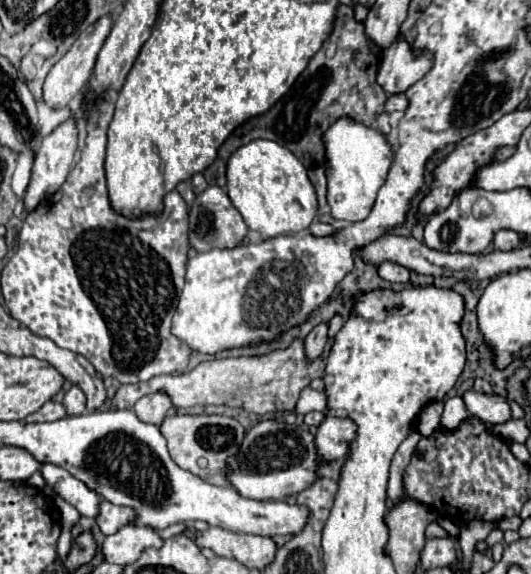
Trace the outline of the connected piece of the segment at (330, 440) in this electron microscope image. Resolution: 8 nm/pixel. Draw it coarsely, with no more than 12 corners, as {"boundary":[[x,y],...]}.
{"boundary":[[326,416],[316,432],[318,454],[344,458],[358,426]]}

